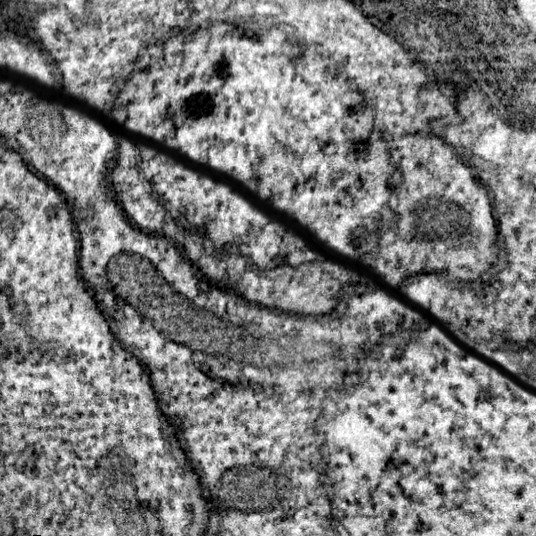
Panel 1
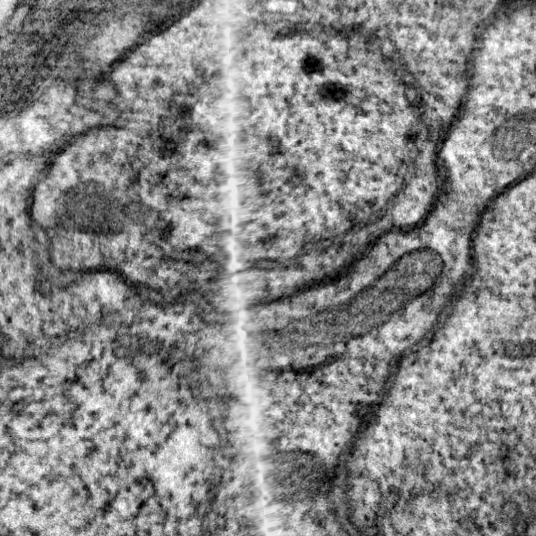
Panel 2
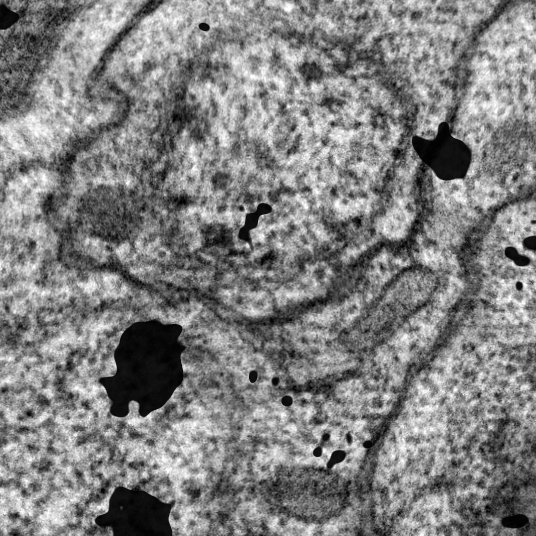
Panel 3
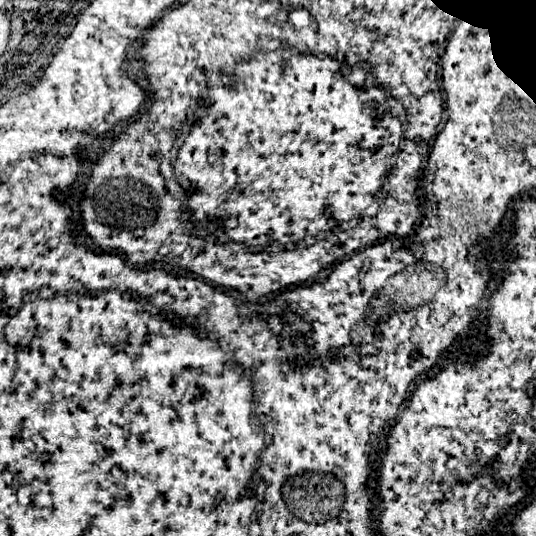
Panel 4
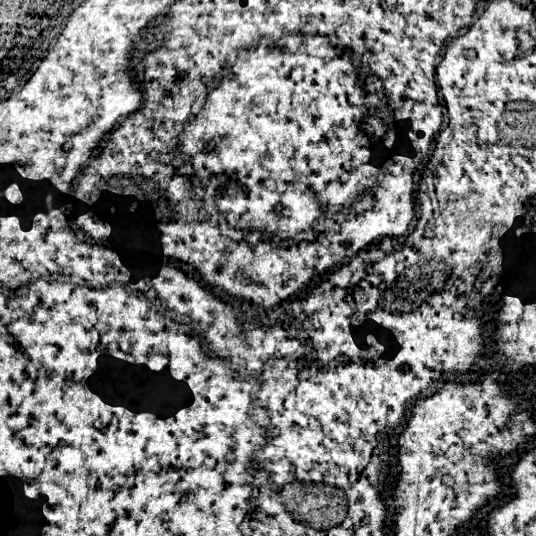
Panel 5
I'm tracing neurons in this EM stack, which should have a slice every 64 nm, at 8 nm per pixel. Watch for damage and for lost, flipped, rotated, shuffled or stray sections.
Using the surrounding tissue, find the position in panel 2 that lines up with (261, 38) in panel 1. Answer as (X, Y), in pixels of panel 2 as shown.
(273, 35)

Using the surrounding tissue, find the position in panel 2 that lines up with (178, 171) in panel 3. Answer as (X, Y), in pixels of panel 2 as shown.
(182, 172)

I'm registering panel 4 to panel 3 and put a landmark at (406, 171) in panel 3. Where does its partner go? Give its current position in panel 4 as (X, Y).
(411, 166)

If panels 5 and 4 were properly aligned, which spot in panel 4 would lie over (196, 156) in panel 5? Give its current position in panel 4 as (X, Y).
(201, 169)

